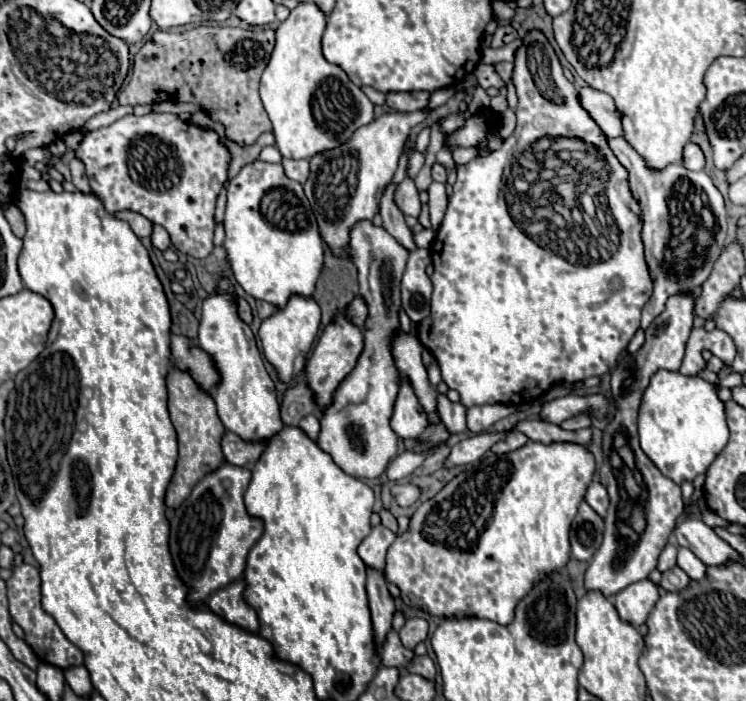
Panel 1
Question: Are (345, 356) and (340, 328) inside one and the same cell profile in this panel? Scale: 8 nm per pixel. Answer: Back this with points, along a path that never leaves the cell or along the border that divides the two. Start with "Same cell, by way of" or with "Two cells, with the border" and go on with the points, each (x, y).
Same cell, by way of (336, 344)

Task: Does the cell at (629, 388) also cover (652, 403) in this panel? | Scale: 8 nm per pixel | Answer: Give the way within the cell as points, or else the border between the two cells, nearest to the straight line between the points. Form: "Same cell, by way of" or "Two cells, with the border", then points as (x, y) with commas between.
Two cells, with the border (679, 370), (672, 372), (666, 369), (659, 369), (650, 378), (649, 385), (643, 391), (642, 401), (637, 411), (637, 427), (641, 449), (649, 458)

